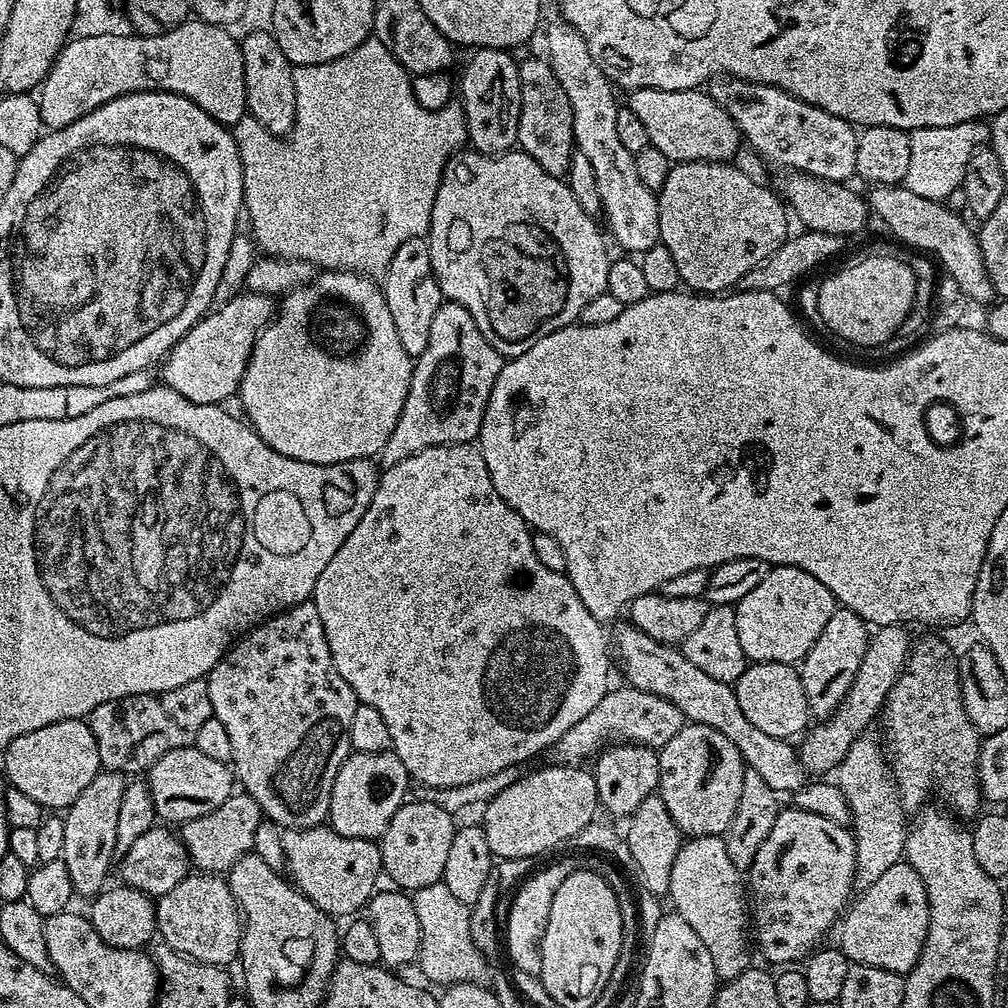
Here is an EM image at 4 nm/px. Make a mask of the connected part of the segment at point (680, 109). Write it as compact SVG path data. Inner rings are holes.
M637 88L626 100L626 107L644 123L646 134L650 134L651 147L662 150L666 158L685 164L709 160L715 164L728 162L732 155L742 148L742 137L736 123L714 102L707 91L691 88L690 90L654 90Z

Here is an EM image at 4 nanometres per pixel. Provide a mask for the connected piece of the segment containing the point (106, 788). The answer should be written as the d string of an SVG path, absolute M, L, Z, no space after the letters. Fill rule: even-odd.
M101 770L74 798L74 802L63 813L62 819L66 826L62 841L62 854L67 872L70 874L73 893L77 897L95 898L104 891L109 883L108 871L113 871L115 854L115 838L117 837L118 810L121 809L122 796L129 781L123 772Z

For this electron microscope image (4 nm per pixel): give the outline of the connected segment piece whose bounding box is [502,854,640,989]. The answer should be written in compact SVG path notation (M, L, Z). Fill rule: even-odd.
M584 854L580 856L564 856L561 860L556 860L553 864L545 863L543 867L532 873L515 889L514 895L516 897L512 900L512 905L508 908L508 924L506 920L506 927L502 932L502 940L506 945L506 952L508 948L508 956L512 959L513 969L516 972L525 972L531 976L539 976L542 970L542 938L546 934L546 922L550 922L550 902L554 902L554 894L558 891L558 886L562 886L565 876L581 871L581 869L597 872L598 875L604 876L609 886L616 892L618 898L618 906L622 918L626 921L624 929L622 930L622 950L618 954L618 962L614 966L614 975L616 976L616 985L623 989L628 980L628 967L632 964L632 955L636 952L636 940L638 941L638 929L640 926L640 917L637 909L637 897L634 895L634 889L628 885L628 880L619 872L621 870L611 859L605 858L600 854Z

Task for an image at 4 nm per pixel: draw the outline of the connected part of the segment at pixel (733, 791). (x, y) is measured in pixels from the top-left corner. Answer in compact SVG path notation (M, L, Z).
M688 722L682 730L678 730L678 734L674 734L674 738L670 738L670 742L666 742L664 748L659 749L659 754L658 794L678 830L688 838L723 837L742 798L746 765L738 746L734 746L726 734L710 730L710 726Z

